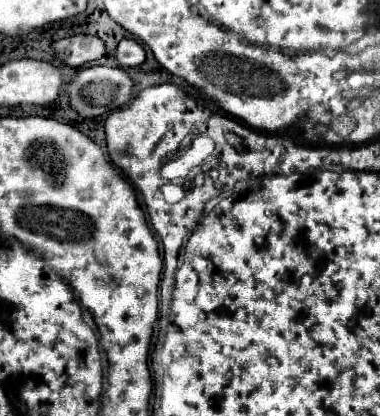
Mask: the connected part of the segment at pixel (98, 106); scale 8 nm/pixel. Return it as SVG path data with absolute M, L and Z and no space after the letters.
M94 64L88 68L80 68L76 78L66 84L66 94L70 98L70 106L84 118L96 118L108 114L132 100L132 80L122 68L110 68L102 64Z

